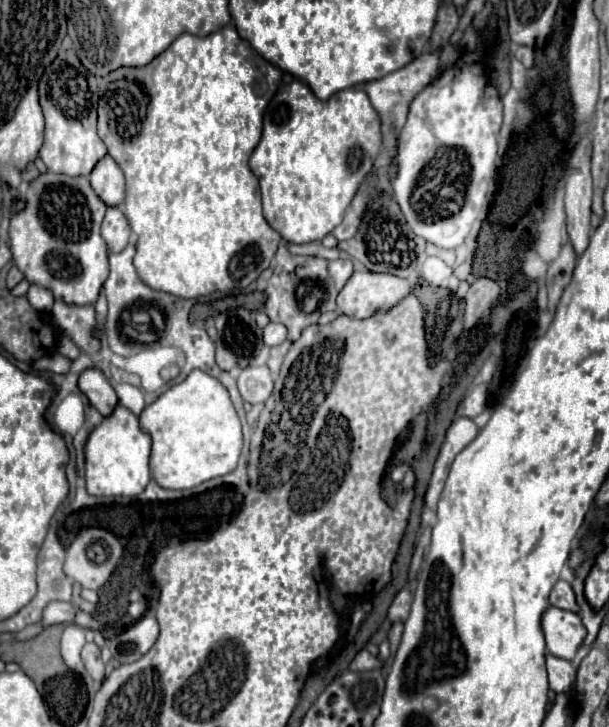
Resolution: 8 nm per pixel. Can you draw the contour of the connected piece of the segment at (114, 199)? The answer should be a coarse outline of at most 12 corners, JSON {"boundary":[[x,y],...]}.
{"boundary":[[109,155],[91,171],[91,187],[107,207],[121,205],[125,177]]}

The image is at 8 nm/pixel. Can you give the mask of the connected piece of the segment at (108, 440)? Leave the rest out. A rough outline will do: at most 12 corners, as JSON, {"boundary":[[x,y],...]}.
{"boundary":[[117,405],[85,445],[89,495],[133,497],[151,435]]}

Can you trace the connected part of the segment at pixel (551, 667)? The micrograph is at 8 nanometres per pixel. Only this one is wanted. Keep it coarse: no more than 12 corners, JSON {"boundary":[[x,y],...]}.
{"boundary":[[545,655],[549,687],[555,693],[569,691],[575,669],[569,661]]}

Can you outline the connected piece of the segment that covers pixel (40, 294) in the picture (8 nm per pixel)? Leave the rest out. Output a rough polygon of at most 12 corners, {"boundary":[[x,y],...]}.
{"boundary":[[31,285],[27,301],[35,311],[49,313],[53,295],[49,289]]}

